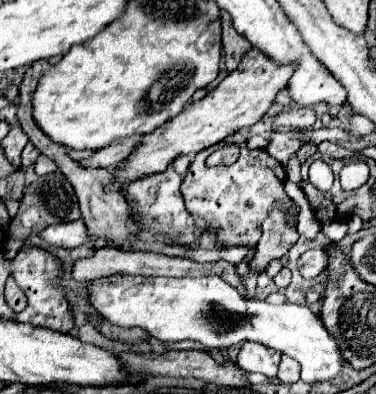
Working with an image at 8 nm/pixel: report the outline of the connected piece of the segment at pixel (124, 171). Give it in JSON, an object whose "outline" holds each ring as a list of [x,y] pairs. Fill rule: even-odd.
{"outline":[[[250,48],[242,56],[238,68],[230,72],[212,92],[208,92],[202,100],[192,102],[188,108],[180,112],[180,116],[168,120],[168,124],[164,124],[156,132],[144,136],[142,140],[144,144],[140,144],[128,156],[128,160],[116,170],[118,184],[122,186],[124,182],[138,180],[140,176],[146,176],[146,174],[164,172],[166,166],[172,164],[176,156],[196,154],[212,144],[222,142],[230,134],[256,124],[270,110],[278,92],[286,88],[290,78],[292,78],[292,64],[284,64],[284,66],[272,64],[268,56],[264,56],[262,52],[256,52],[256,48]]]}

